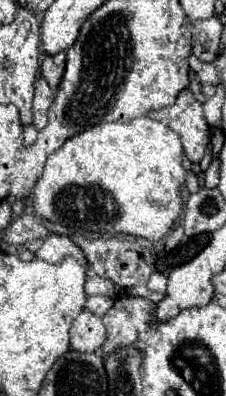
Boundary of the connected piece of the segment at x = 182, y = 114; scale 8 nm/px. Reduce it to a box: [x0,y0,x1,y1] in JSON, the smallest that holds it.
[150,88,210,162]

